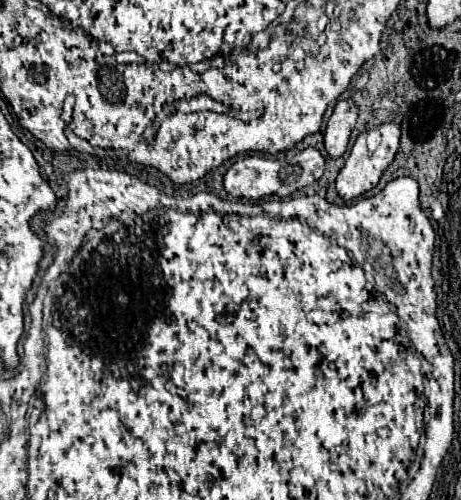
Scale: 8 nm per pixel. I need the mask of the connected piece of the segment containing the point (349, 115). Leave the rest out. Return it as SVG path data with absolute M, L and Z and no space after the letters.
M353 98L339 100L325 130L325 148L333 158L343 156L343 152L347 150L355 122L357 122L357 104L353 102Z

